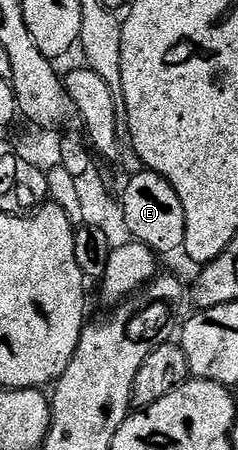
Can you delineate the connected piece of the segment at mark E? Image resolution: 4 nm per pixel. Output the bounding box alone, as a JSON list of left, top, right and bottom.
[119,169,187,257]

